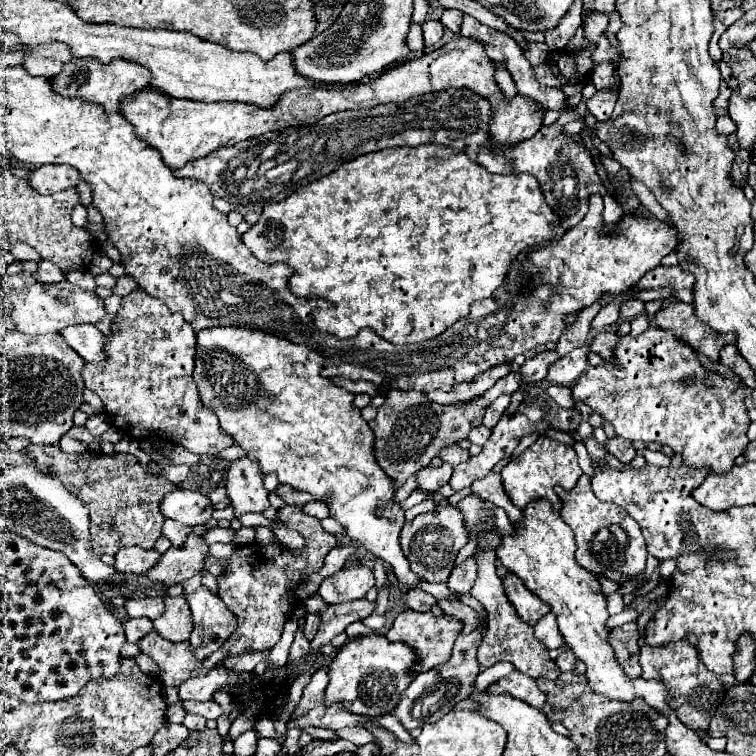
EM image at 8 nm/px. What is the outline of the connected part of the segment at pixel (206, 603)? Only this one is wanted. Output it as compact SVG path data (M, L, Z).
M198 587L186 601L194 619L194 631L190 635L192 655L204 659L218 651L236 629L236 617L228 611L224 601L206 587Z

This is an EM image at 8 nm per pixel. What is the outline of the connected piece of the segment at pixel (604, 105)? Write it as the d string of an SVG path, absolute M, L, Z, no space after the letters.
M596 91L594 97L588 99L588 111L598 121L608 121L614 109L614 101L618 99L618 91Z

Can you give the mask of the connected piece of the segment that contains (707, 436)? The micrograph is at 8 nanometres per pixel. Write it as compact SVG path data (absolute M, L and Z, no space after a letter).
M648 327L638 337L622 337L614 347L614 359L590 367L572 387L574 399L584 401L590 409L598 411L614 427L618 437L626 441L654 441L662 447L670 447L682 457L686 467L706 467L714 475L728 471L734 465L734 459L742 455L748 445L746 431L750 417L744 405L746 391L748 387L742 387L742 383L722 377L716 371L708 371L700 361L696 361L696 353L688 343L660 327Z

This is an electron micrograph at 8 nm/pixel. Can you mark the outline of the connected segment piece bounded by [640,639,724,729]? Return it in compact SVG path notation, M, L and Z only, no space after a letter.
M686 639L660 647L650 647L644 643L640 647L640 667L644 679L658 679L668 687L668 705L684 725L690 729L708 729L716 707L722 703L724 685L718 681L716 673L708 671L700 663L696 647L692 647Z

